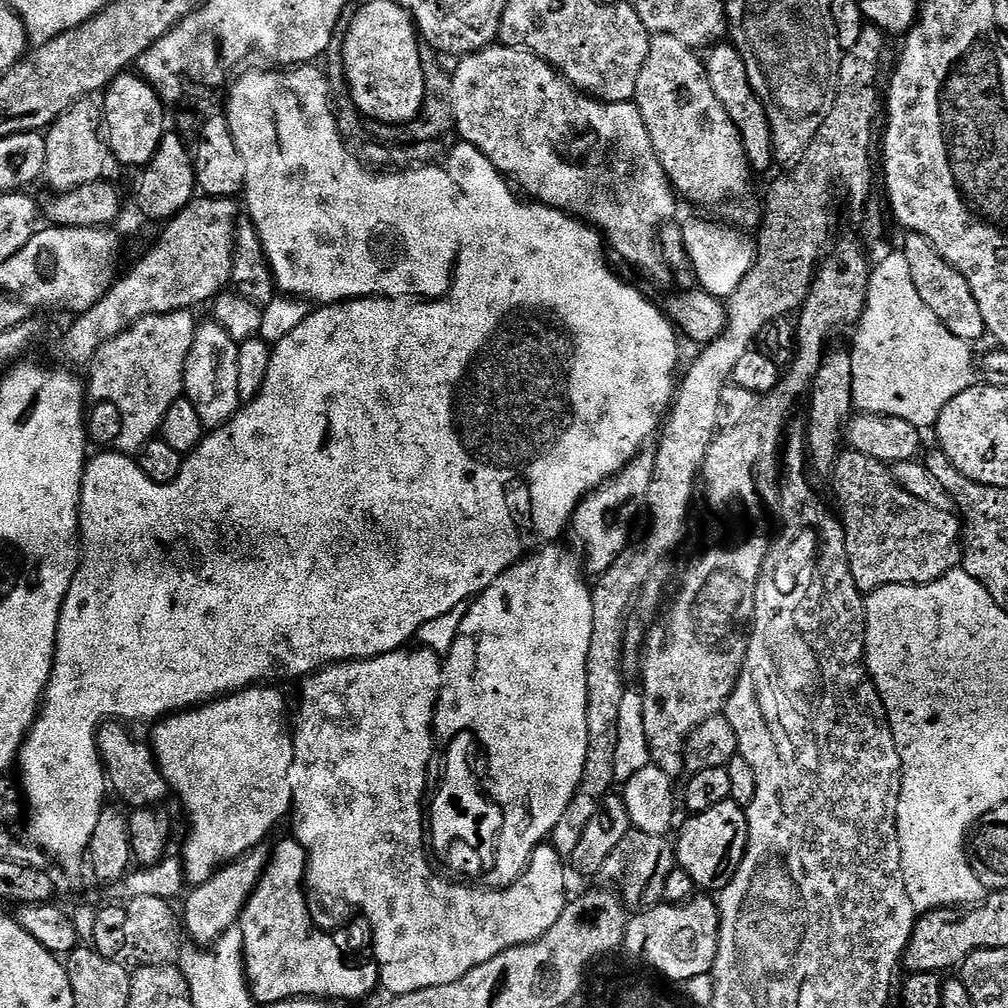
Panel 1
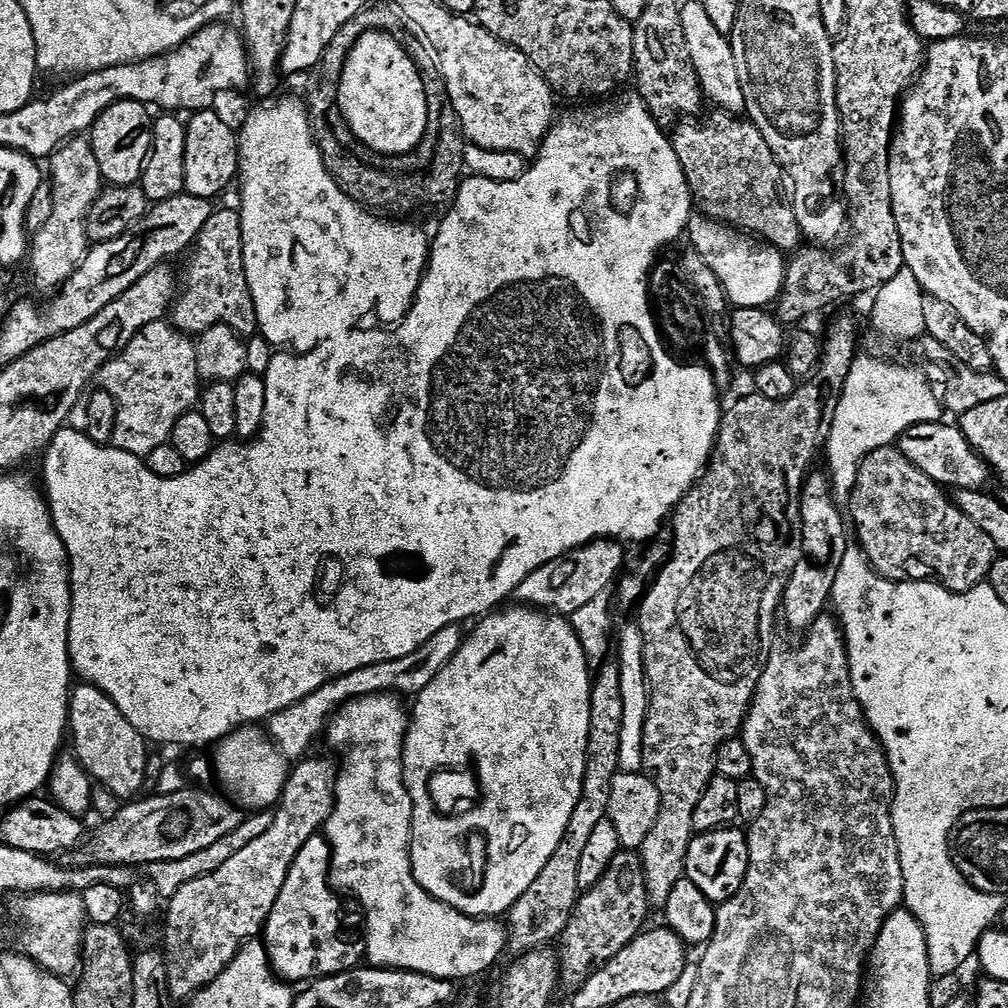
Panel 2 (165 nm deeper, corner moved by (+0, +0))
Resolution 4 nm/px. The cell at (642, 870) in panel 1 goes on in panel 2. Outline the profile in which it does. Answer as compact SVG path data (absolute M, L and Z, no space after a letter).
M621 850L613 857L601 880L593 888L587 889L576 902L576 911L566 926L559 945L561 948L558 948L563 987L568 987L568 990L581 988L595 972L606 966L606 962L610 962L610 958L614 958L614 954L626 950L626 946L630 946L630 942L634 942L634 938L645 931L648 908L650 909L650 901L644 881L644 865L635 851Z

